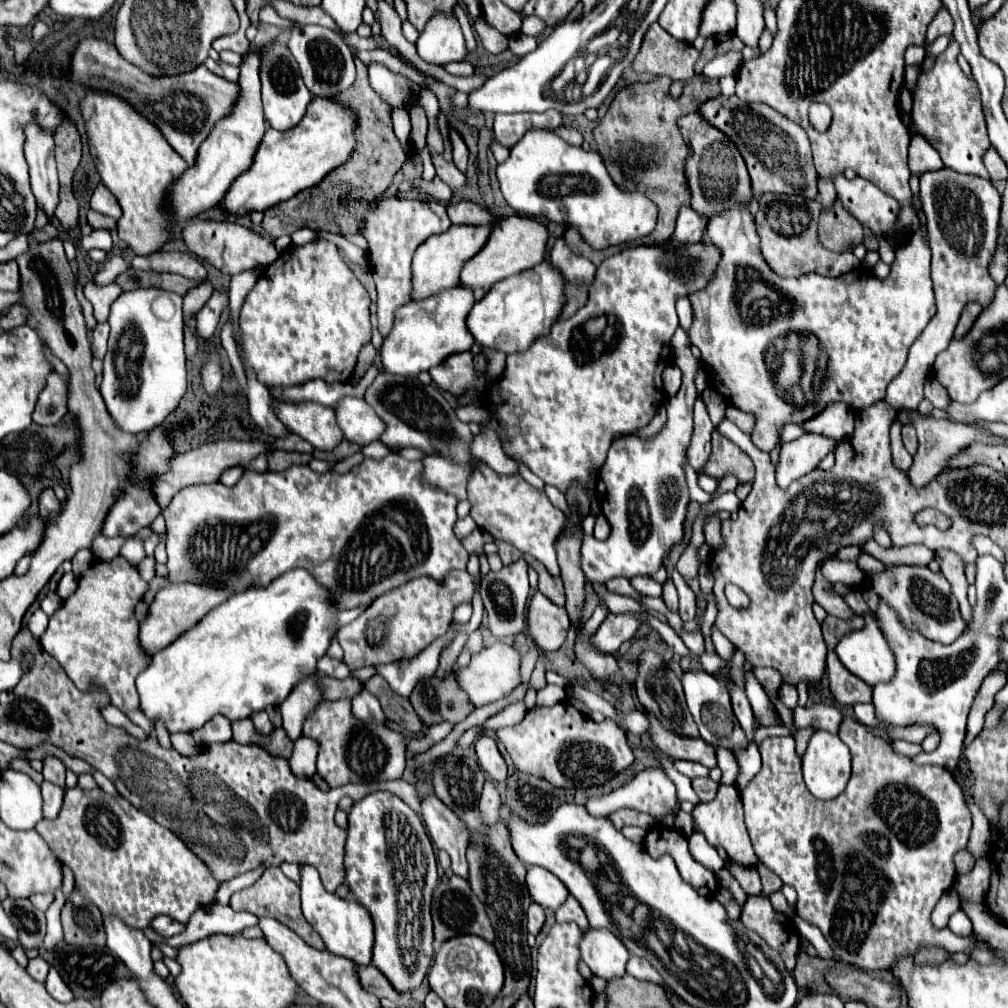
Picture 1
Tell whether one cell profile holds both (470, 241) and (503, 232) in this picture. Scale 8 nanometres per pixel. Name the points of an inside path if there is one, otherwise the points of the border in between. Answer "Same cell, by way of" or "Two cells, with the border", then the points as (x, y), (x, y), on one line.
Two cells, with the border (458, 286), (460, 271), (464, 263), (484, 247), (491, 228)

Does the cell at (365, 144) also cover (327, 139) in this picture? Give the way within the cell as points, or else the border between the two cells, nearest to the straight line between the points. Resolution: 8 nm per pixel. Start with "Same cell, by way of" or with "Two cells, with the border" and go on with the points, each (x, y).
Two cells, with the border (304, 189), (319, 185), (320, 181), (330, 174), (330, 171), (348, 161), (352, 151), (355, 149), (356, 140), (353, 134), (355, 113), (332, 98)

